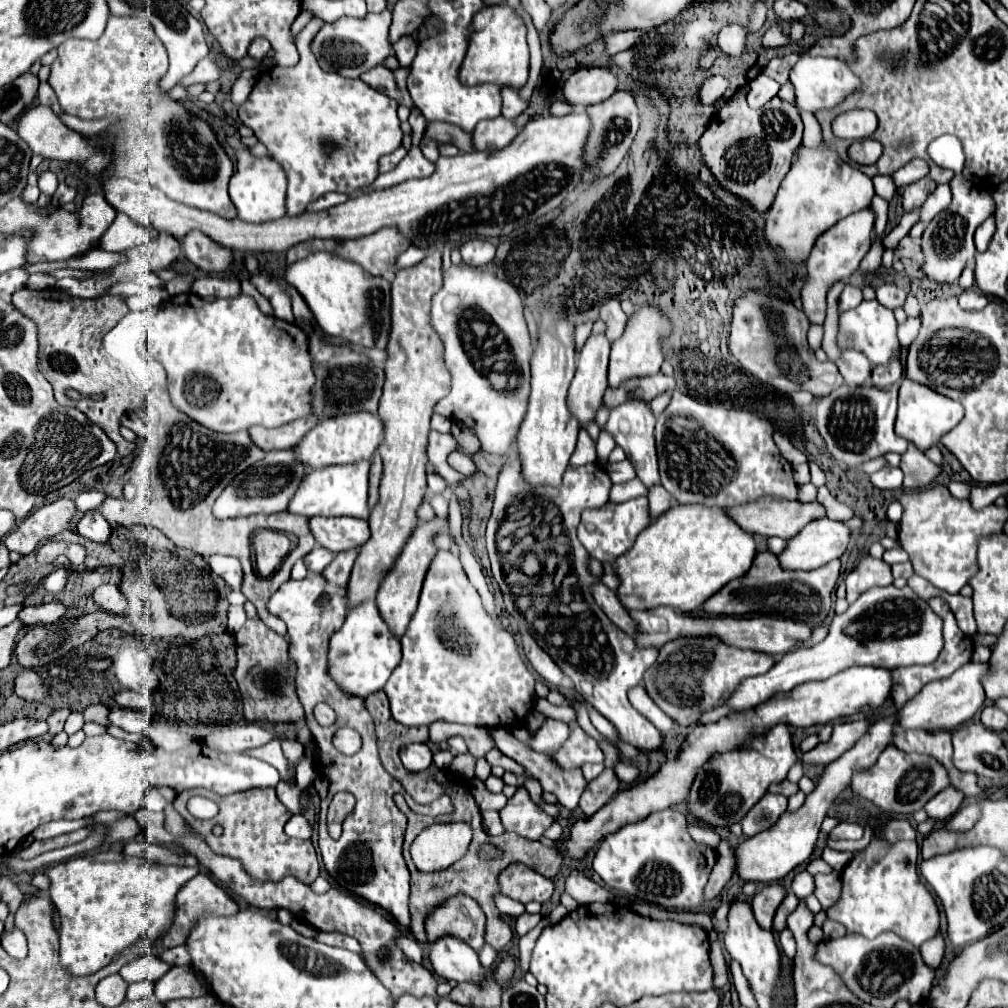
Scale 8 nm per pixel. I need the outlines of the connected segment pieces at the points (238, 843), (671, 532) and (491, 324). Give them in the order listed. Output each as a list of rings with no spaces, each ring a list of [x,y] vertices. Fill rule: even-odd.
[[[201,787],[185,789],[175,797],[173,807],[185,817],[187,823],[191,823],[191,827],[199,835],[203,835],[207,845],[217,855],[225,855],[225,857],[241,861],[241,865],[249,873],[249,877],[253,877],[257,881],[279,881],[283,877],[295,877],[295,879],[309,885],[320,874],[319,861],[312,841],[293,839],[293,837],[287,837],[283,833],[283,825],[291,819],[293,813],[277,799],[275,789],[271,789],[271,787],[247,789],[247,791],[241,791],[241,793],[227,795],[227,797],[213,795],[211,791],[205,791]],[[193,795],[203,795],[203,797],[211,799],[211,801],[215,801],[219,805],[219,813],[209,821],[195,819],[187,811],[187,799],[193,797]],[[215,825],[223,827],[223,833],[219,837],[213,835]],[[245,855],[253,855],[253,861],[249,861]]]
[[[677,505],[663,515],[659,515],[649,529],[641,531],[635,545],[625,551],[615,561],[617,577],[621,585],[617,587],[617,597],[625,609],[651,609],[659,605],[667,605],[679,609],[683,613],[691,613],[699,609],[711,595],[715,595],[725,583],[745,575],[755,557],[755,539],[741,531],[721,507],[705,507],[705,505]]]
[[[453,265],[449,271],[443,273],[443,287],[437,295],[433,295],[433,309],[431,319],[435,331],[441,335],[445,343],[445,365],[453,377],[451,391],[435,405],[435,413],[463,421],[465,425],[473,427],[481,449],[487,453],[503,455],[515,443],[517,429],[527,411],[529,399],[529,361],[533,355],[533,345],[529,339],[527,323],[523,317],[523,301],[517,289],[497,279],[491,271],[483,271],[469,265]]]

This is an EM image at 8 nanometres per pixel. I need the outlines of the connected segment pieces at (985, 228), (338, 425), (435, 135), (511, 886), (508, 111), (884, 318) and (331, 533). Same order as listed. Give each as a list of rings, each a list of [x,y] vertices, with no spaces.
[[[993,217],[985,219],[985,221],[977,227],[974,234],[974,242],[975,245],[977,245],[977,251],[979,251],[979,253],[987,249],[993,233],[995,233],[995,219],[993,219]]]
[[[345,413],[339,417],[319,421],[307,435],[293,447],[295,459],[309,469],[321,469],[327,465],[347,465],[357,461],[369,461],[381,441],[383,423],[373,413]]]
[[[429,121],[425,135],[427,139],[433,139],[437,143],[453,143],[457,145],[461,151],[475,151],[473,143],[471,143],[471,133],[461,131],[457,125],[451,123],[443,123],[443,121]]]
[[[511,863],[509,867],[505,867],[499,873],[499,883],[503,895],[521,903],[545,903],[553,893],[553,883],[523,863]]]
[[[503,87],[501,89],[501,97],[503,97],[503,109],[501,109],[501,115],[505,119],[515,119],[519,113],[525,111],[527,103],[519,99],[517,91],[511,89],[511,87]]]
[[[863,301],[851,311],[845,311],[839,317],[839,333],[837,347],[849,347],[863,353],[871,365],[887,365],[893,359],[901,359],[901,345],[897,339],[897,321],[891,309],[883,307],[879,301]]]
[[[341,516],[337,519],[309,519],[309,531],[315,541],[331,553],[341,553],[361,547],[369,539],[369,525],[365,519]]]

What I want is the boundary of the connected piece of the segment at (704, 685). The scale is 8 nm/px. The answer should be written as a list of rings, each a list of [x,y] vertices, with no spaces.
[[[683,637],[667,643],[659,651],[657,661],[643,675],[643,685],[657,707],[665,711],[679,727],[691,727],[705,711],[719,707],[725,699],[729,699],[741,679],[763,675],[773,667],[773,663],[775,659],[771,655],[729,647],[713,637]]]

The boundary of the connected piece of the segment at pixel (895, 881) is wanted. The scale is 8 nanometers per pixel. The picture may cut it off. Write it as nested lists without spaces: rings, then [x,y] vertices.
[[[875,827],[875,837],[863,851],[855,851],[849,865],[841,871],[843,895],[827,909],[829,919],[839,921],[847,931],[859,931],[873,939],[883,931],[893,931],[921,947],[939,931],[939,909],[927,887],[917,875],[919,847],[915,841],[889,843],[883,837],[883,827]]]

